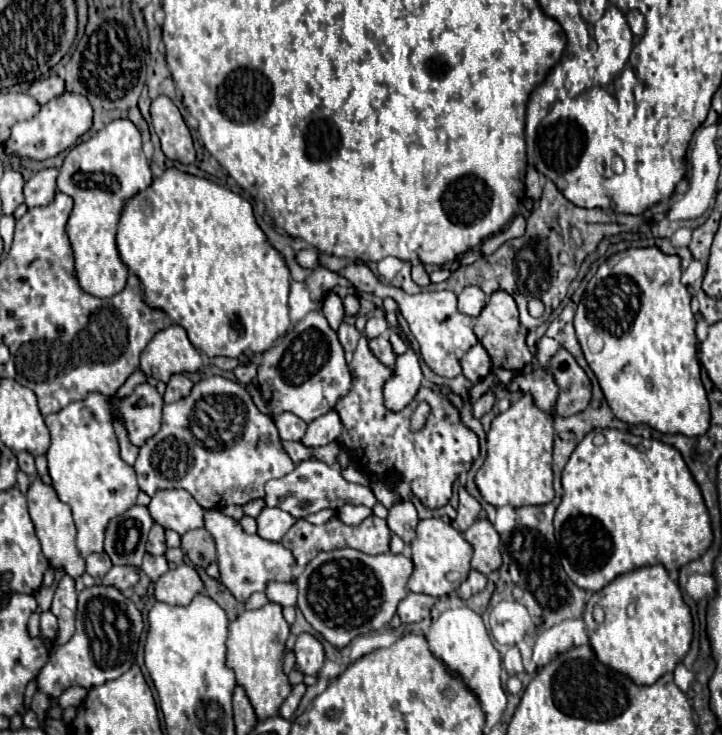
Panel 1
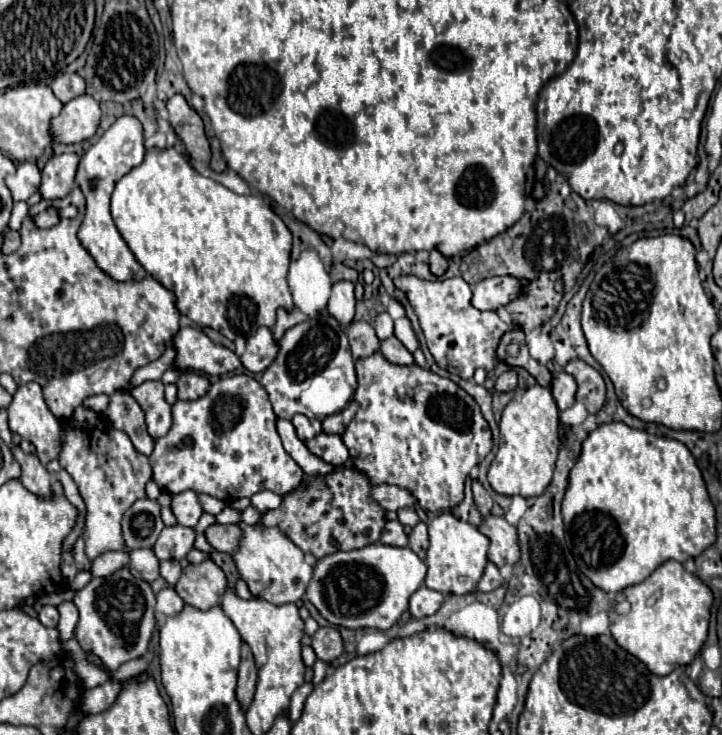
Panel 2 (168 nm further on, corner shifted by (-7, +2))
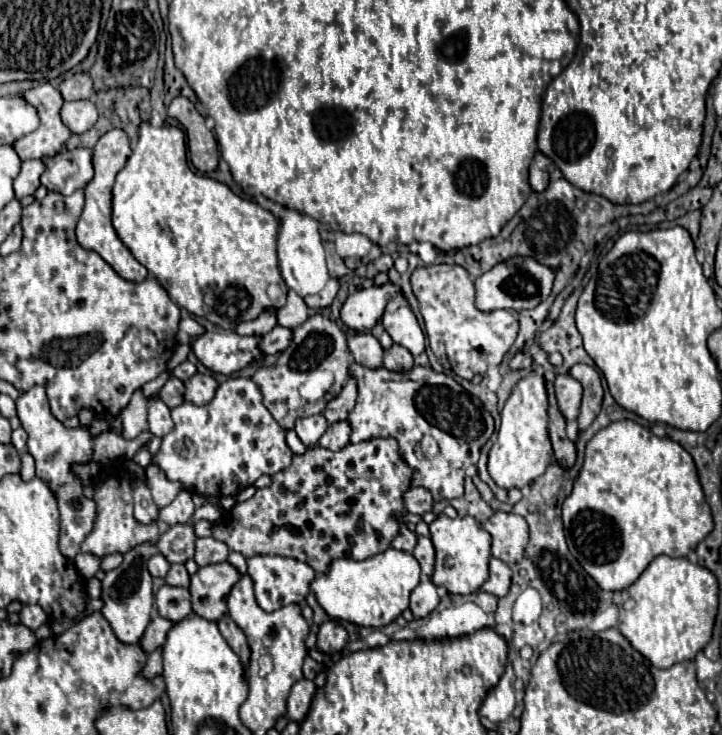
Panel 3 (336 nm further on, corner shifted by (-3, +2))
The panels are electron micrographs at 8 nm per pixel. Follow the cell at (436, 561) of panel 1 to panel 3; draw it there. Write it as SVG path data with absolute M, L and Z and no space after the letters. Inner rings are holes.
M439 515L431 525L431 541L435 545L437 561L435 573L431 581L435 585L445 585L449 593L475 593L489 575L489 559L491 559L491 535L475 521L471 515L449 519L447 515Z

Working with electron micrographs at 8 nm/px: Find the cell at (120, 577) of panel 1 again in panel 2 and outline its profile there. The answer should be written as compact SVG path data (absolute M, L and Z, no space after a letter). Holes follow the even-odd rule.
M151 549L131 551L129 553L129 565L127 565L127 569L137 579L143 579L143 581L151 583L151 581L155 581L159 577L159 559L155 557L155 553Z

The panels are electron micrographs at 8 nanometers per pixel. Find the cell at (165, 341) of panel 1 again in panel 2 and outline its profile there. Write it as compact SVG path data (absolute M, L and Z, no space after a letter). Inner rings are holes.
M181 327L173 339L173 347L177 353L173 369L177 371L195 369L207 375L223 375L241 365L233 351L215 345L201 329L195 327Z

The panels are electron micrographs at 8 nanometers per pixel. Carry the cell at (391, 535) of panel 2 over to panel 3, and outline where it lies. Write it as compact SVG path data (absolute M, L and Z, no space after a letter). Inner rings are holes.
M401 525L401 531L399 535L393 539L393 547L399 549L399 551L413 551L415 549L415 539L417 539L417 533L409 531L407 525Z

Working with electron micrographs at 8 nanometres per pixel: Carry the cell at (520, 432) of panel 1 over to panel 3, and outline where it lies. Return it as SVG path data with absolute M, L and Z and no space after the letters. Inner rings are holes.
M529 371L523 377L513 393L509 395L505 407L501 409L501 427L497 441L489 451L489 475L499 487L525 487L541 477L547 465L553 463L553 449L547 433L547 389L545 377L537 371Z

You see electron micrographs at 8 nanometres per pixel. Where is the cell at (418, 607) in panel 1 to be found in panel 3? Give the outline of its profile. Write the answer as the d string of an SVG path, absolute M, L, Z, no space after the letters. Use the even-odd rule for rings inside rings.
M427 579L417 585L417 589L411 593L411 611L415 619L427 617L435 607L439 605L439 595L435 585Z

